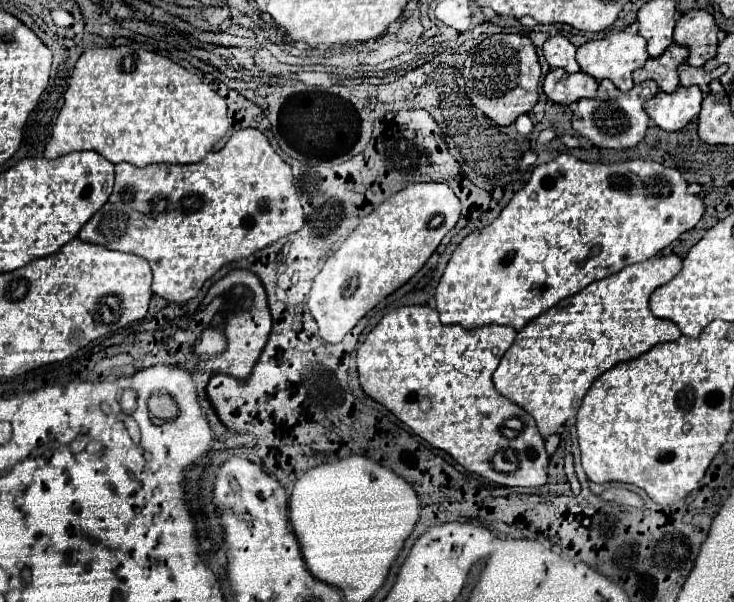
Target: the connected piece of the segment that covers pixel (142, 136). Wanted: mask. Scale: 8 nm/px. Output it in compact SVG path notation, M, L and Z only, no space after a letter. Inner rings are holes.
M128 46L90 48L74 66L64 106L52 128L44 156L52 160L76 150L94 150L112 164L196 164L206 158L226 130L224 98L196 74L146 50ZM124 56L134 58L132 72L122 68Z

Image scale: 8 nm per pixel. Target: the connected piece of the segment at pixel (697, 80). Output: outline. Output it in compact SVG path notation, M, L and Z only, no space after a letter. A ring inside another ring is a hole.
M684 62L682 66L678 66L678 74L680 74L682 86L698 86L702 92L710 92L712 76L708 72L704 72L702 68L694 68L688 62Z

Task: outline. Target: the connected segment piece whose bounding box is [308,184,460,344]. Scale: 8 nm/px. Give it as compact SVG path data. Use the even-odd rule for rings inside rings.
M410 184L404 190L386 198L368 216L364 216L360 224L354 228L354 232L346 238L346 242L326 260L324 268L314 280L308 308L318 324L320 338L328 344L340 342L358 324L358 320L366 316L368 310L372 310L394 290L404 286L426 264L426 260L436 252L442 238L456 226L458 218L460 218L460 200L454 194L454 190L450 190L450 186L446 184ZM438 214L444 216L444 222L438 228L430 230L428 224Z

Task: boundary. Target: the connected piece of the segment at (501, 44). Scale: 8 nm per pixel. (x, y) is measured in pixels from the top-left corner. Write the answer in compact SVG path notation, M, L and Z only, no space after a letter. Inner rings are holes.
M496 34L486 38L466 58L464 80L466 80L466 94L480 112L484 112L498 126L512 124L520 114L528 114L538 102L540 64L538 64L538 54L532 40L520 34ZM476 60L482 60L484 64L474 64ZM492 60L494 62L504 60L508 64L492 66L488 64Z

